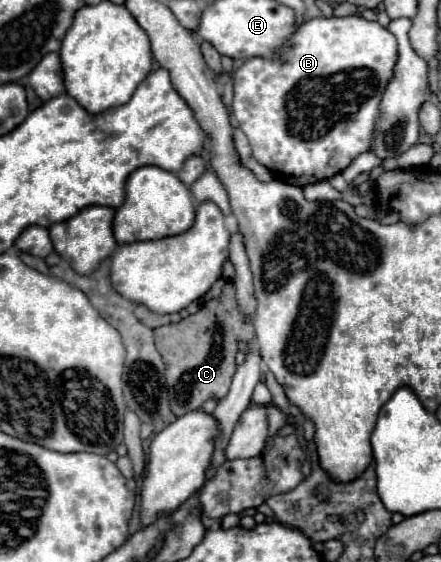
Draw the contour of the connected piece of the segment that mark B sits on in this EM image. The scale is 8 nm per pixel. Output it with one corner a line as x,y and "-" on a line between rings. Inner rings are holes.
347,16
347,18
313,18
303,22
301,26
297,26
297,30
291,34
291,38
281,46
281,50
273,56
273,58
249,58
245,60
233,74
233,86
235,86
235,96
233,96
233,114
239,122
239,128
245,132
245,136
249,138
251,150
253,150
253,158
267,166
273,176
277,178
303,178
303,176
313,176
313,180
325,180
329,176
339,174
341,170
345,170
351,160
363,152
369,150
371,144
371,134
373,134
373,126
379,114
379,102
383,96
383,90
393,74
393,66
397,62
397,40
395,36
387,30
381,28
377,22
369,22
365,18
359,16

